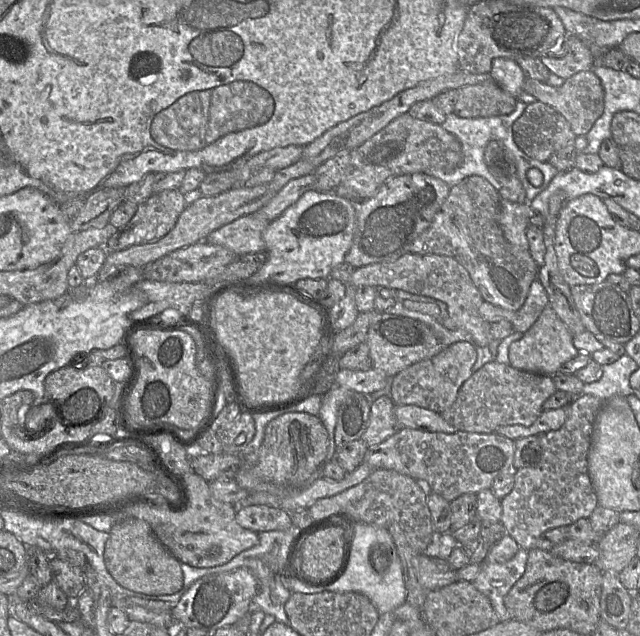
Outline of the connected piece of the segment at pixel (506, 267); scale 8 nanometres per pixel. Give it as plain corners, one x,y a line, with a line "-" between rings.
470,176
449,190
431,225
412,243
409,253
454,258
469,273
484,301
512,312
524,305
539,266
529,250
510,244
499,224
501,196
485,179

